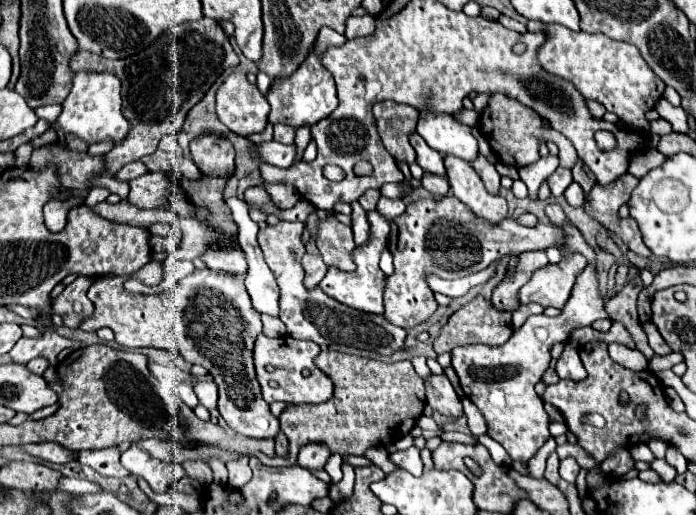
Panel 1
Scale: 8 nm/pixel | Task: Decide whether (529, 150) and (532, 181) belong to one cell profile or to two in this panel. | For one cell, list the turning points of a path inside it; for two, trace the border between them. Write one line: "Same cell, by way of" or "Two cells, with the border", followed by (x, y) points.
Two cells, with the border (519, 170), (521, 170), (523, 167), (527, 168), (529, 165), (536, 163), (540, 159), (540, 157)

